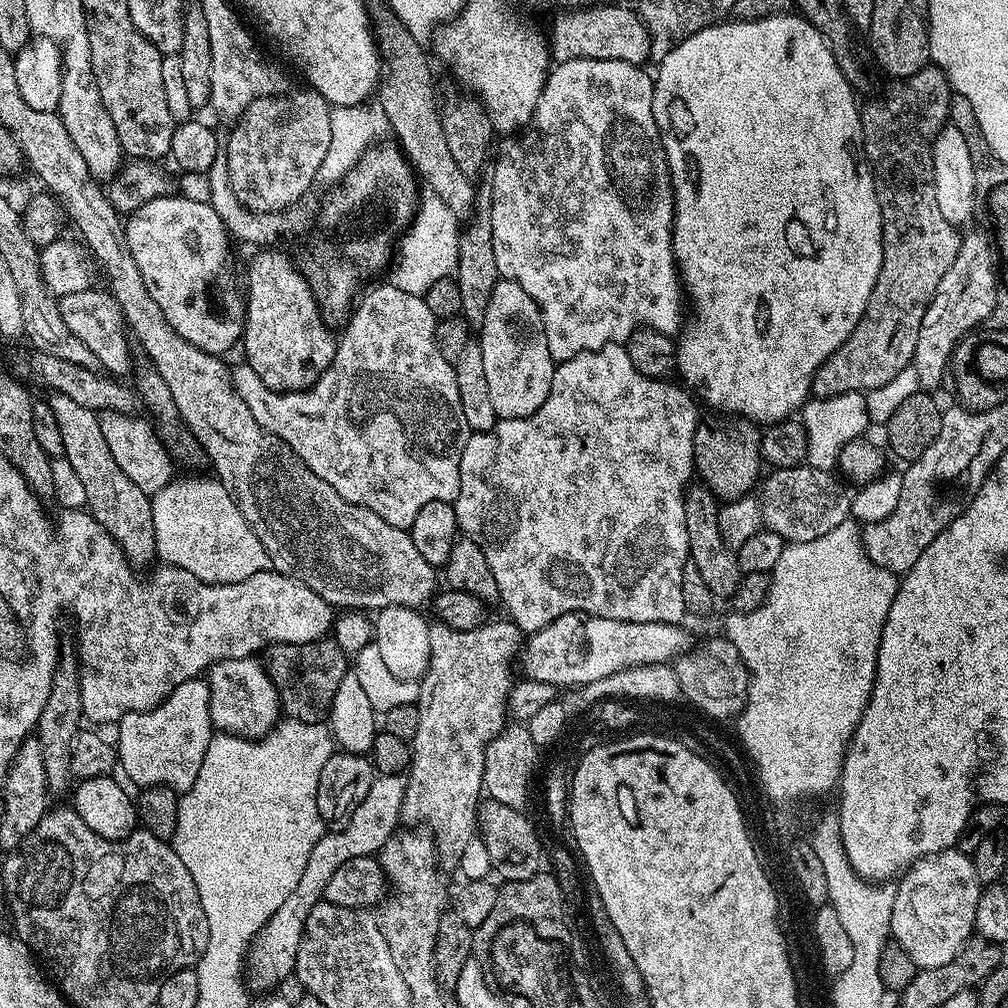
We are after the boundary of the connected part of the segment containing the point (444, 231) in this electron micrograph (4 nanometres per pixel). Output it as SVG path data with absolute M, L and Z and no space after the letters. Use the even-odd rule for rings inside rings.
M431 194L425 196L425 200L423 197L419 201L410 227L403 233L404 241L401 244L399 241L398 251L390 268L390 283L398 290L406 290L406 294L415 296L423 296L426 290L430 290L430 286L434 286L434 282L447 280L455 273L462 231L461 221L452 213L450 206L442 202L442 198Z

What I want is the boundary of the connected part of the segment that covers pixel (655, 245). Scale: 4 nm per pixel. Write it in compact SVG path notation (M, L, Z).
M578 58L561 60L549 71L548 80L538 100L536 112L528 132L517 144L512 144L491 165L492 181L492 245L494 262L505 280L518 282L540 308L542 322L546 326L546 346L550 346L553 360L569 360L583 352L593 352L607 344L621 344L637 330L647 326L664 336L675 337L686 324L686 297L684 285L680 283L680 272L672 249L672 227L674 226L674 190L670 170L666 162L666 150L654 122L652 105L653 77L644 73L638 64L617 60L595 60Z

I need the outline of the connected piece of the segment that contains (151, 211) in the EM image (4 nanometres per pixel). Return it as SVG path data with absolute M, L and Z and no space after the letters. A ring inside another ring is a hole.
M176 195L154 198L131 213L124 226L126 242L134 262L138 262L138 271L142 274L142 282L146 282L146 290L150 290L150 298L158 302L158 310L166 314L166 322L198 350L220 356L241 343L246 311L241 289L240 292L236 289L232 260L228 257L230 233L207 199L191 200L188 196Z

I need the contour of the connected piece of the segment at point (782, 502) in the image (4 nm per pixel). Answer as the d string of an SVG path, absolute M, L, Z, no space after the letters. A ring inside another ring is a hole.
M801 466L778 468L769 473L762 480L764 496L760 500L760 509L763 527L778 533L787 543L797 544L810 542L810 538L822 538L822 534L830 534L834 526L842 526L842 522L851 517L852 496L832 477L831 471Z

